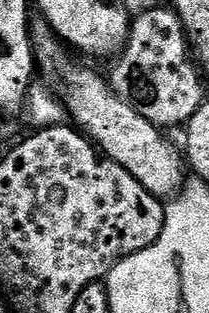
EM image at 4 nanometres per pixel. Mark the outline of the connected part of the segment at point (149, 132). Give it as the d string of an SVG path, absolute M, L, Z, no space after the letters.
M37 17L30 22L29 40L33 42L33 62L36 70L40 74L42 71L43 74L50 75L57 82L58 88L56 87L56 90L59 92L61 102L65 105L72 126L80 131L108 162L127 169L127 173L131 173L131 177L135 177L135 181L139 181L139 185L143 185L143 189L147 189L147 193L151 193L162 201L172 199L185 186L187 173L185 175L183 171L185 167L182 154L179 151L177 153L172 145L165 140L166 132L151 121L147 121L125 99L116 94L104 74L100 75L99 72L92 71L89 67L80 67L72 59L74 56L70 54L66 44L62 43L61 39L51 29L51 25L47 20Z

